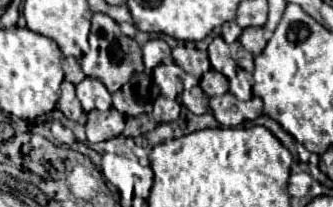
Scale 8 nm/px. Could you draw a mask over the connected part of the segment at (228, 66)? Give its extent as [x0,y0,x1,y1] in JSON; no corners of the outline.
[209,36,238,79]

